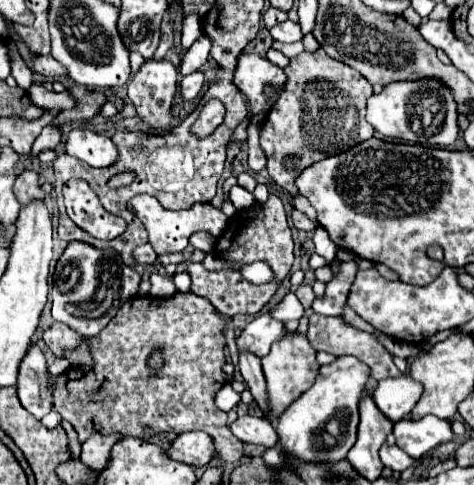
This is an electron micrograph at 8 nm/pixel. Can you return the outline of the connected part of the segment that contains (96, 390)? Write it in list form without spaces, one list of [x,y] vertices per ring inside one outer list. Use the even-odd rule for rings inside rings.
[[[181,292],[170,299],[156,299],[150,295],[132,297],[120,307],[120,313],[116,313],[106,329],[90,339],[90,353],[94,357],[94,365],[70,367],[54,379],[54,409],[62,415],[62,419],[74,425],[82,443],[94,431],[104,435],[120,431],[126,437],[148,437],[160,431],[172,431],[176,435],[184,431],[206,431],[214,439],[216,453],[224,461],[240,461],[242,443],[232,435],[226,423],[226,413],[214,405],[214,395],[228,377],[222,371],[226,365],[222,321],[208,299]],[[154,345],[164,351],[164,367],[158,375],[152,375],[146,367],[146,357]]]

